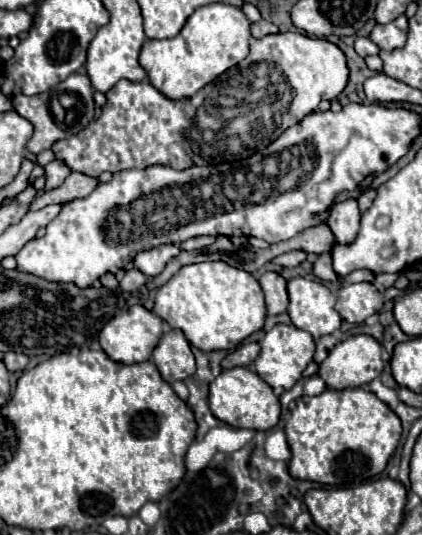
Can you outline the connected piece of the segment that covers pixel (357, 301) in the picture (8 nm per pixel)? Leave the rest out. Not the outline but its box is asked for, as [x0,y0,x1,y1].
[335,283,385,323]

